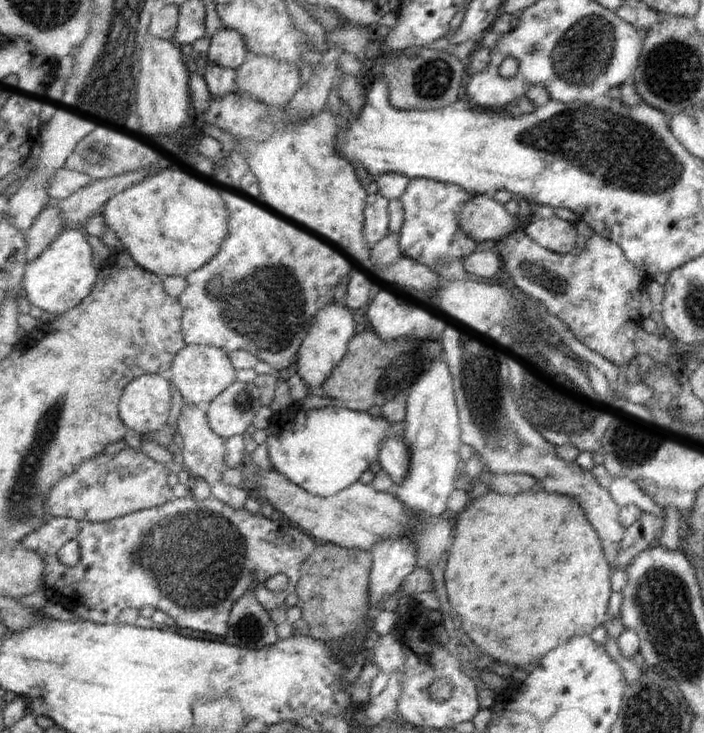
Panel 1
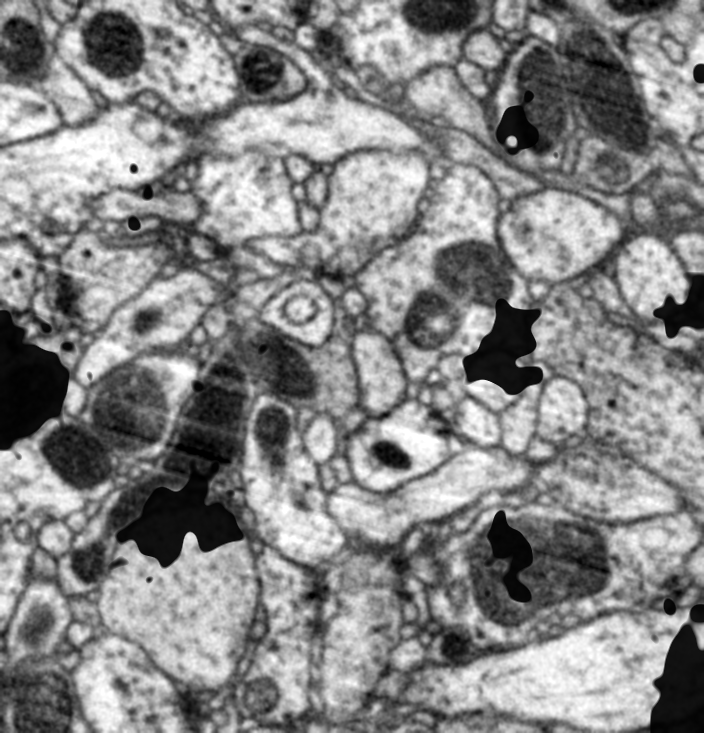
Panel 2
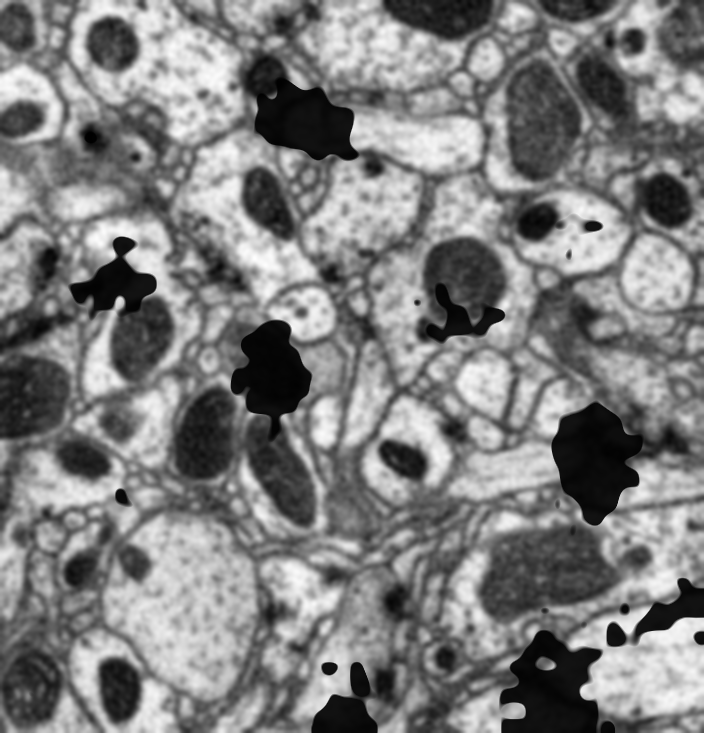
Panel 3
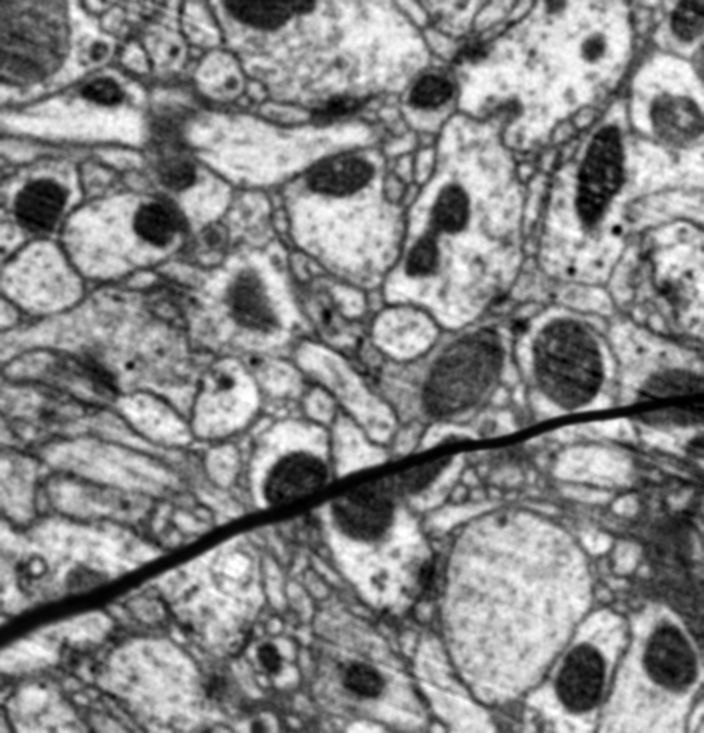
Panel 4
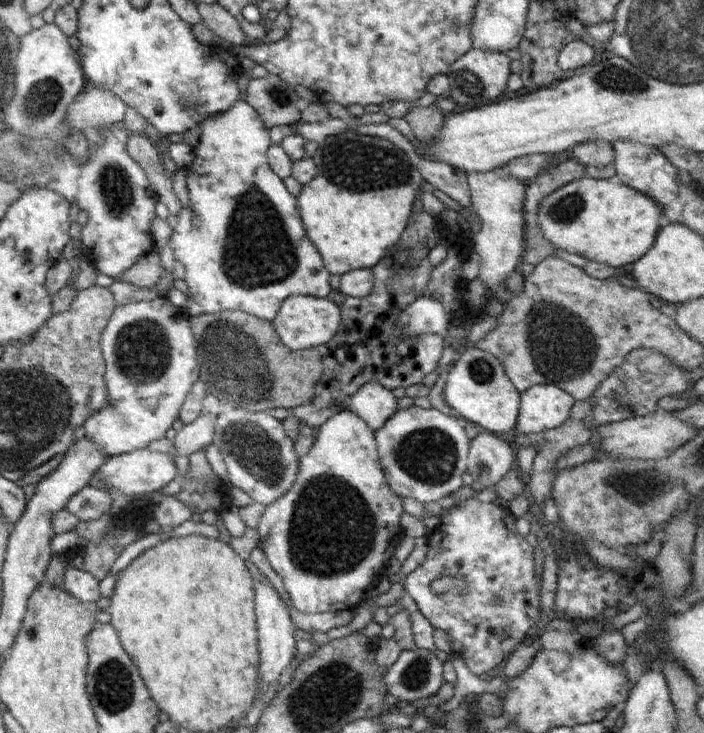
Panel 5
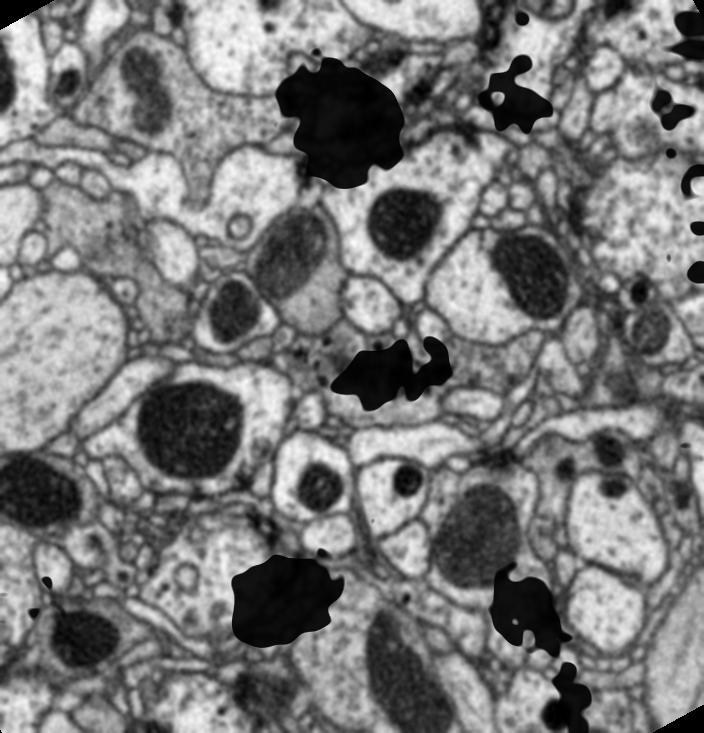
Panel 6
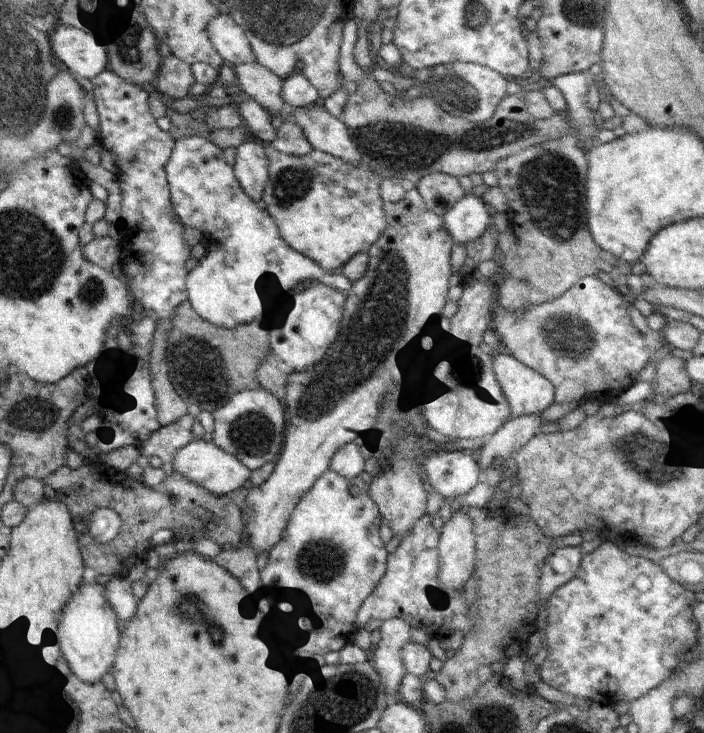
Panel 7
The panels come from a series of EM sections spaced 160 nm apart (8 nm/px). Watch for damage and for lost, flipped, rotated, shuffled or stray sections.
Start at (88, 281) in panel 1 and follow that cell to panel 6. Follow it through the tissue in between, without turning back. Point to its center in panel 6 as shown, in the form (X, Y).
(608, 615)

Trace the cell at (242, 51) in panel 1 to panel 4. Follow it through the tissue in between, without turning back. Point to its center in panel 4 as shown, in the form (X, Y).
(218, 77)

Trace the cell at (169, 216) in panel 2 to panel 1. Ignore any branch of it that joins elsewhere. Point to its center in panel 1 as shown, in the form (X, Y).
(485, 221)

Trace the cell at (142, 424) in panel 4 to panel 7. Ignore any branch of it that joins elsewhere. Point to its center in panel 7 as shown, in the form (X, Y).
(529, 393)

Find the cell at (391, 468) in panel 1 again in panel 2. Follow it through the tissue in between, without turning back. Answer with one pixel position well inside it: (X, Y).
(320, 439)

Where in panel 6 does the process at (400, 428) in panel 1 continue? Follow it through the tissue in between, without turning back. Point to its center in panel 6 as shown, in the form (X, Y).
(303, 454)

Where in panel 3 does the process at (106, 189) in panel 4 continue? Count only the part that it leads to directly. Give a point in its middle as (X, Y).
(623, 190)

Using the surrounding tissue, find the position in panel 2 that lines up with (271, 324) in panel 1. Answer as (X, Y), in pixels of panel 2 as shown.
(435, 330)

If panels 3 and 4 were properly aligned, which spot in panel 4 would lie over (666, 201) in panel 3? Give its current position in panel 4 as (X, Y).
(39, 208)

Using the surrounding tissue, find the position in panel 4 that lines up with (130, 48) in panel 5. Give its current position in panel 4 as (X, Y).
(574, 52)

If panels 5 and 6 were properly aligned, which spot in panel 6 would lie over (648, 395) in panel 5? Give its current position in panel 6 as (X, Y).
(470, 640)

